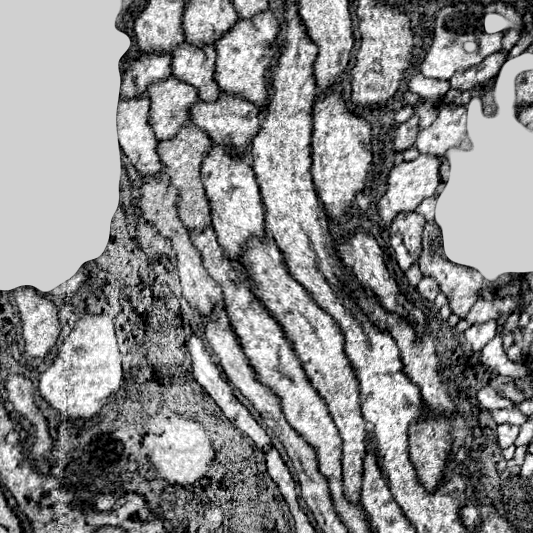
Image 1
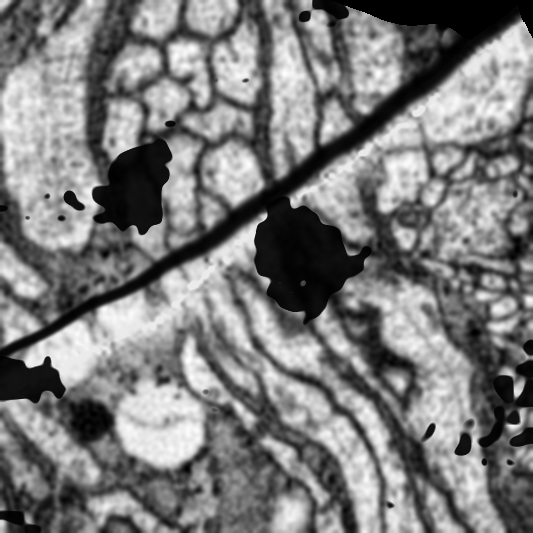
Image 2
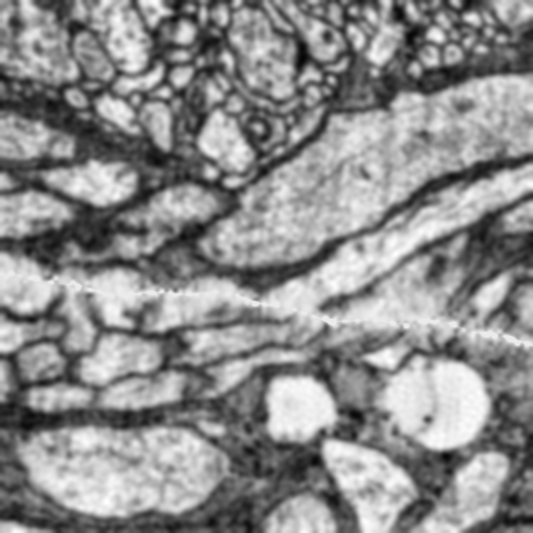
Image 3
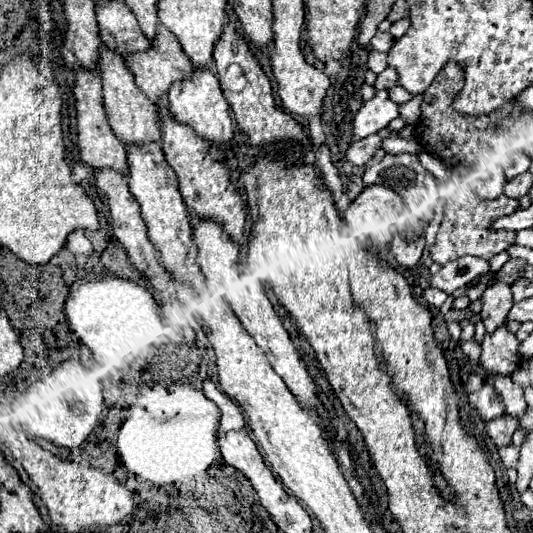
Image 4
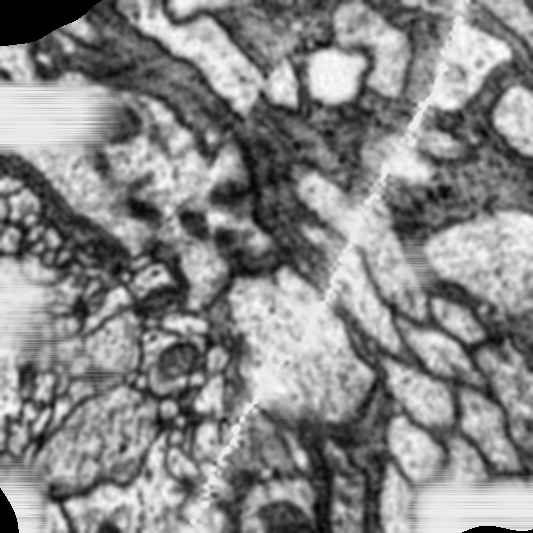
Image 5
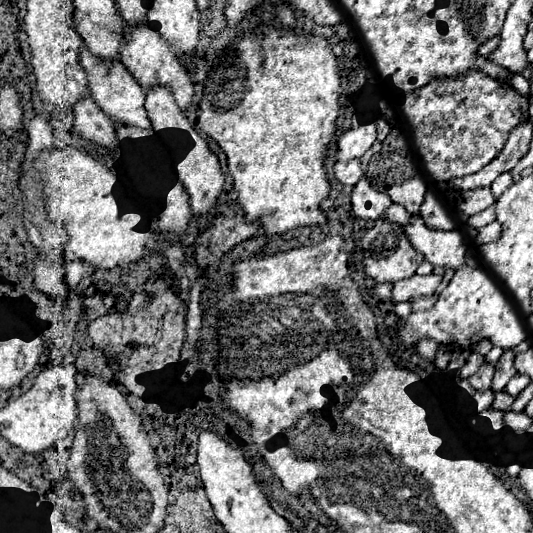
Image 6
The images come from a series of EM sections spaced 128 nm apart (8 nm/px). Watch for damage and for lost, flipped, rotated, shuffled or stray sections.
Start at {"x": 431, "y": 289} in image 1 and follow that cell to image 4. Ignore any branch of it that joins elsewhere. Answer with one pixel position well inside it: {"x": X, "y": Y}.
{"x": 456, "y": 274}

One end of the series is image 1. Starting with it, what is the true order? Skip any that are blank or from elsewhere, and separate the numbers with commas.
1, 2, 3, 4, 5, 6

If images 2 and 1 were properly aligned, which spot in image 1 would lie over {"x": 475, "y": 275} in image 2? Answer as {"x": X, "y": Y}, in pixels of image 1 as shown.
{"x": 464, "y": 299}

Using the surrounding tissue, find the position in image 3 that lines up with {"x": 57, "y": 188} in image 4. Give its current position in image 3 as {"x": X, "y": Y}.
{"x": 170, "y": 444}

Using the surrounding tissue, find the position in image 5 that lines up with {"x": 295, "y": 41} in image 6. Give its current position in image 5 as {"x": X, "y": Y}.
{"x": 316, "y": 465}

